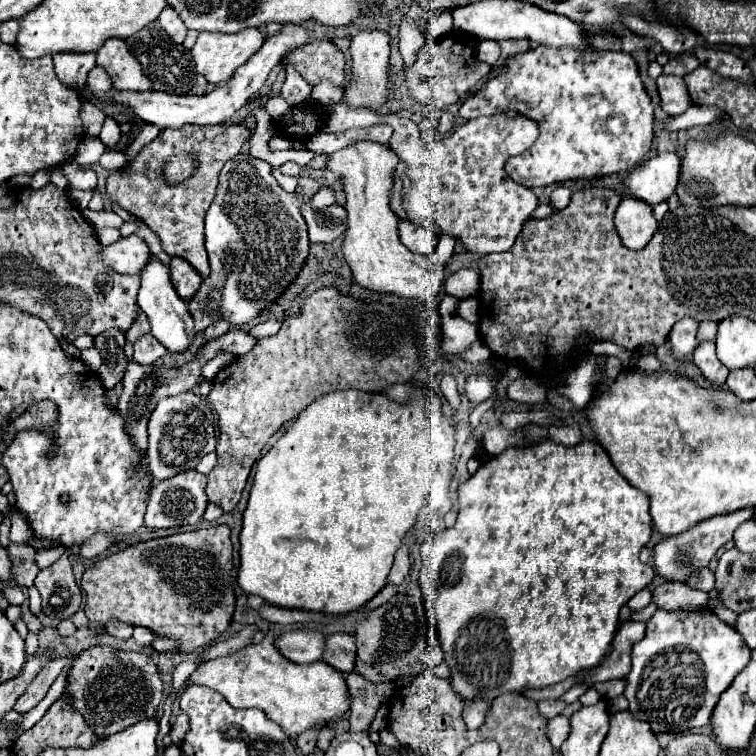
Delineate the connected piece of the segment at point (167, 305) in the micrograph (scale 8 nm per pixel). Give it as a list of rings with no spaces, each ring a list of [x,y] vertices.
[[[154,254],[150,256],[150,260],[146,262],[146,266],[140,272],[138,306],[148,316],[150,326],[152,326],[150,332],[154,334],[154,338],[158,338],[170,352],[184,352],[192,344],[192,338],[194,338],[192,316],[188,314],[186,302],[182,298],[178,298],[178,294],[170,282],[168,266]]]

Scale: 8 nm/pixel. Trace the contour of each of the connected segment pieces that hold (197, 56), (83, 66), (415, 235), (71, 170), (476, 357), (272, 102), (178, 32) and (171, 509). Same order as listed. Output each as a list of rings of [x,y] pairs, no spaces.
[[[246,28],[240,30],[236,34],[214,34],[214,32],[202,32],[192,48],[192,56],[196,62],[196,70],[198,74],[202,74],[210,84],[220,84],[220,82],[228,82],[228,78],[232,78],[232,74],[246,64],[264,44],[264,34],[258,28]]]
[[[58,52],[54,56],[54,70],[66,86],[72,86],[74,90],[80,90],[86,82],[88,70],[96,66],[96,54],[94,52]]]
[[[400,220],[398,224],[400,230],[400,242],[416,254],[424,254],[430,256],[436,250],[438,244],[438,236],[430,230],[426,230],[424,226],[416,226],[410,220]]]
[[[74,160],[64,162],[60,166],[52,166],[52,168],[64,172],[64,176],[68,178],[70,190],[90,190],[96,186],[96,172],[92,168],[80,168],[80,164]]]
[[[480,341],[472,344],[466,352],[462,352],[456,356],[471,363],[480,363],[489,359],[490,354],[490,350]]]
[[[270,96],[264,108],[272,118],[278,118],[282,114],[282,110],[290,110],[290,104],[282,96]]]
[[[166,6],[166,8],[164,8],[164,12],[160,14],[158,22],[160,22],[160,26],[166,30],[166,34],[168,34],[174,42],[178,42],[178,44],[184,42],[184,38],[186,38],[186,34],[188,34],[188,28],[186,28],[184,20],[180,18],[180,14],[178,14],[172,6]]]
[[[192,470],[192,472],[182,472],[174,478],[160,480],[152,486],[150,500],[148,500],[148,510],[144,516],[144,524],[148,528],[170,528],[170,526],[184,526],[184,524],[196,524],[204,510],[208,506],[208,496],[206,496],[206,476]]]

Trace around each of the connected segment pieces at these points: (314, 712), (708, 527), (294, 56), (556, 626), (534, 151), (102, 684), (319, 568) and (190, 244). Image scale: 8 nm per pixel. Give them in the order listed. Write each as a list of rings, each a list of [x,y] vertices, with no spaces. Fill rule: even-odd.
[[[270,638],[260,644],[250,644],[232,656],[198,662],[196,672],[186,680],[186,686],[192,684],[220,692],[234,708],[264,710],[268,718],[284,726],[292,740],[314,724],[332,724],[350,708],[344,676],[336,668],[322,660],[312,664],[294,664],[276,650]]]
[[[740,510],[736,514],[728,514],[724,518],[712,518],[700,526],[694,526],[688,530],[688,534],[678,534],[678,538],[664,538],[654,546],[654,568],[664,576],[666,580],[680,582],[688,578],[690,574],[698,572],[702,566],[708,566],[714,558],[716,550],[724,546],[728,540],[732,540],[732,534],[736,532],[736,526],[742,522],[752,520],[752,510]]]
[[[314,40],[292,50],[286,58],[286,66],[292,66],[296,72],[300,72],[310,86],[316,86],[324,80],[330,80],[338,88],[344,86],[346,58],[332,40]]]
[[[544,440],[524,448],[508,448],[504,454],[496,456],[494,460],[482,464],[478,472],[460,484],[458,488],[460,512],[454,528],[440,532],[438,538],[428,538],[422,544],[422,570],[420,570],[420,584],[424,590],[426,612],[434,622],[434,630],[438,634],[438,642],[446,654],[446,664],[452,670],[452,684],[456,692],[470,700],[482,698],[468,704],[468,710],[462,714],[468,728],[478,728],[486,716],[488,700],[504,694],[504,692],[520,692],[522,688],[544,688],[556,682],[574,676],[580,670],[598,666],[604,658],[618,624],[620,608],[640,590],[644,590],[652,578],[654,568],[650,564],[642,564],[638,560],[640,550],[648,544],[652,534],[652,520],[648,514],[648,496],[634,486],[614,468],[606,450],[596,440],[582,440],[576,446],[556,444],[552,440]]]
[[[536,46],[524,54],[516,54],[506,62],[506,72],[494,76],[482,84],[482,88],[464,100],[460,106],[462,118],[492,116],[506,110],[516,110],[532,118],[540,126],[540,138],[524,154],[508,160],[508,174],[512,180],[526,188],[548,186],[566,180],[584,180],[606,174],[624,174],[634,170],[648,154],[654,138],[656,116],[650,96],[642,84],[636,60],[626,52],[598,50],[598,60],[584,58],[576,50],[552,50],[548,46]]]
[[[92,646],[84,650],[72,664],[68,674],[68,692],[74,698],[74,708],[84,714],[84,720],[88,726],[92,726],[100,736],[112,736],[116,732],[122,732],[124,728],[138,722],[138,718],[150,718],[156,716],[158,704],[162,700],[162,676],[152,662],[152,656],[144,652],[132,652],[132,650],[116,650],[114,646]]]
[[[410,382],[410,400],[394,402],[384,392],[364,392],[364,390],[344,390],[344,394],[326,394],[312,402],[288,428],[288,432],[256,462],[254,484],[250,490],[248,506],[244,510],[244,522],[240,532],[240,572],[238,584],[246,594],[260,596],[268,604],[282,608],[300,608],[310,612],[326,612],[326,614],[346,614],[364,606],[372,596],[376,596],[384,586],[386,578],[392,570],[396,550],[404,534],[414,526],[420,510],[426,506],[426,498],[436,484],[442,484],[450,472],[454,470],[454,446],[456,446],[456,430],[458,426],[450,416],[442,412],[440,394],[432,392],[422,382]]]
[[[184,124],[176,130],[162,130],[162,134],[144,146],[124,170],[116,170],[108,176],[106,192],[110,200],[118,202],[124,210],[146,222],[158,234],[162,250],[168,256],[180,256],[188,260],[202,276],[206,276],[208,256],[204,250],[204,214],[214,198],[222,166],[240,152],[242,144],[248,138],[250,130],[244,124]],[[174,154],[190,154],[190,158],[196,162],[196,168],[184,182],[168,186],[168,182],[164,182],[164,164]]]

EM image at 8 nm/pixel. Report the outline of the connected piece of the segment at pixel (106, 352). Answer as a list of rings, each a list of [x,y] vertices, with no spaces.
[[[118,328],[102,332],[94,338],[94,348],[102,356],[102,368],[98,370],[98,374],[104,382],[104,388],[114,388],[124,376],[128,364],[128,358],[124,356],[124,344],[124,332]]]

